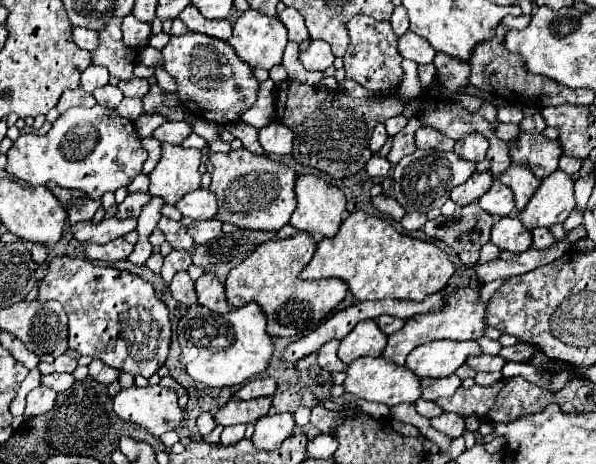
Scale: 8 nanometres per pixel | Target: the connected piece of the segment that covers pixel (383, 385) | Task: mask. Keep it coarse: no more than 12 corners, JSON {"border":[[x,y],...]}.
{"border":[[384,356],[348,366],[344,388],[368,402],[414,404],[420,378]]}

